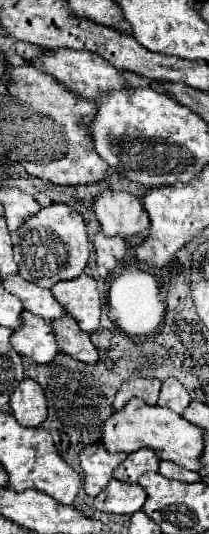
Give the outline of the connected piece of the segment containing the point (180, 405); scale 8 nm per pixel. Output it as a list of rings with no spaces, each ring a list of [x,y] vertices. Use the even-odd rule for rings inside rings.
[[[166,379],[162,383],[160,399],[158,399],[160,407],[168,407],[174,413],[184,413],[184,409],[188,407],[188,403],[190,403],[190,395],[182,387],[182,383],[178,383],[176,379]]]

